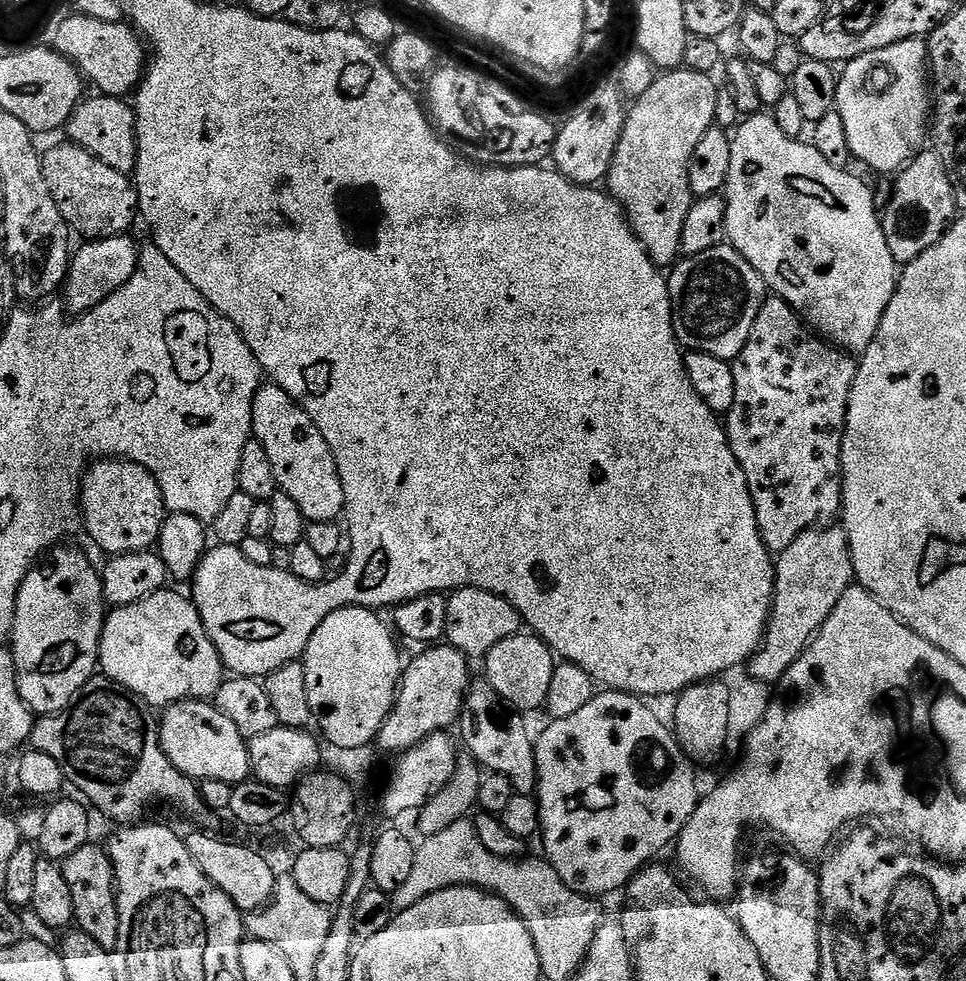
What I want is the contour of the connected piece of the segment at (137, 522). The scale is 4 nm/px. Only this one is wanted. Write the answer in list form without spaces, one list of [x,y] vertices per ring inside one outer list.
[[[101,458],[84,473],[84,483],[80,486],[80,514],[82,528],[88,536],[109,557],[130,554],[131,552],[147,552],[160,539],[162,522],[166,515],[162,490],[155,476],[151,476],[142,465],[133,460]]]

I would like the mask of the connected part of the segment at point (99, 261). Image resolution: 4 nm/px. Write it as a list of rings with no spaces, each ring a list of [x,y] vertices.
[[[125,234],[90,240],[81,243],[81,248],[71,253],[68,274],[62,285],[62,300],[73,317],[94,310],[94,306],[106,302],[114,290],[126,286],[126,282],[134,278],[134,270],[140,261],[140,248],[130,237]]]

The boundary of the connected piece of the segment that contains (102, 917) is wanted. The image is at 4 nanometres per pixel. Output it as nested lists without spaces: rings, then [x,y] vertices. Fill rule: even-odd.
[[[89,842],[82,846],[82,850],[74,850],[70,858],[63,860],[62,867],[66,882],[70,885],[70,894],[74,894],[75,927],[94,938],[98,946],[115,949],[120,915],[116,909],[116,871],[112,868],[112,859],[107,851],[101,845],[99,848],[95,842]]]

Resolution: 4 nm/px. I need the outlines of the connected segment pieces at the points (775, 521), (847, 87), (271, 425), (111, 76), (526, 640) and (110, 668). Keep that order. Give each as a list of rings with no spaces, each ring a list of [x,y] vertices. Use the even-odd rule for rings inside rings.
[[[772,294],[764,301],[764,305],[758,310],[758,318],[754,318],[754,330],[750,330],[750,338],[746,338],[746,346],[742,354],[731,361],[734,374],[734,406],[726,413],[726,431],[728,441],[734,450],[734,458],[738,458],[738,466],[748,479],[750,494],[754,502],[754,510],[758,518],[758,526],[762,534],[762,542],[769,552],[779,554],[798,538],[798,534],[811,532],[817,526],[828,526],[832,520],[841,515],[844,502],[844,478],[842,476],[842,442],[844,441],[844,424],[848,421],[848,403],[850,402],[850,390],[854,386],[857,361],[849,353],[829,346],[805,321],[799,311],[787,304],[781,296]]]
[[[920,38],[903,40],[894,46],[862,54],[843,65],[836,82],[835,111],[840,112],[842,122],[846,122],[846,139],[850,142],[853,161],[861,160],[876,172],[896,174],[916,159],[930,132],[929,76],[928,46]]]
[[[271,382],[261,383],[258,394],[254,398],[252,407],[252,436],[266,450],[270,457],[270,466],[274,469],[276,487],[284,492],[302,510],[305,521],[330,522],[339,521],[344,516],[344,491],[342,490],[342,478],[338,474],[338,466],[334,454],[330,454],[330,446],[326,446],[326,438],[322,438],[322,430],[314,426],[310,414],[302,410],[278,385]]]
[[[71,14],[51,35],[51,47],[72,61],[97,93],[128,98],[139,88],[146,71],[146,44],[127,23],[98,22],[98,18]]]
[[[517,634],[498,642],[494,650],[483,657],[483,675],[488,684],[500,695],[501,701],[521,713],[529,714],[535,708],[544,708],[546,698],[550,694],[550,678],[554,678],[557,661],[554,653],[539,636],[535,634]]]
[[[168,591],[113,607],[105,615],[100,639],[99,671],[126,690],[134,690],[156,710],[179,700],[211,701],[226,679],[222,658],[206,634],[196,605],[185,593]]]

